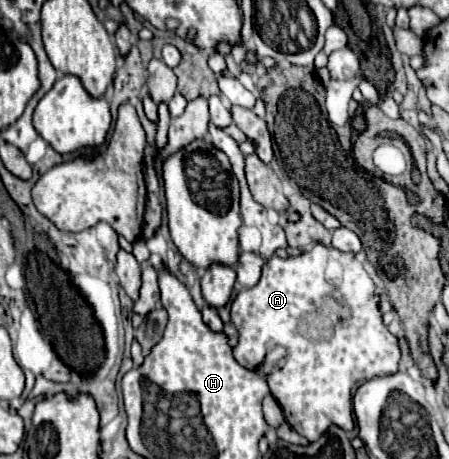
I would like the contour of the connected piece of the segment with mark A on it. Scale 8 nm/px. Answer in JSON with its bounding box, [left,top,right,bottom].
[231,243,401,441]

